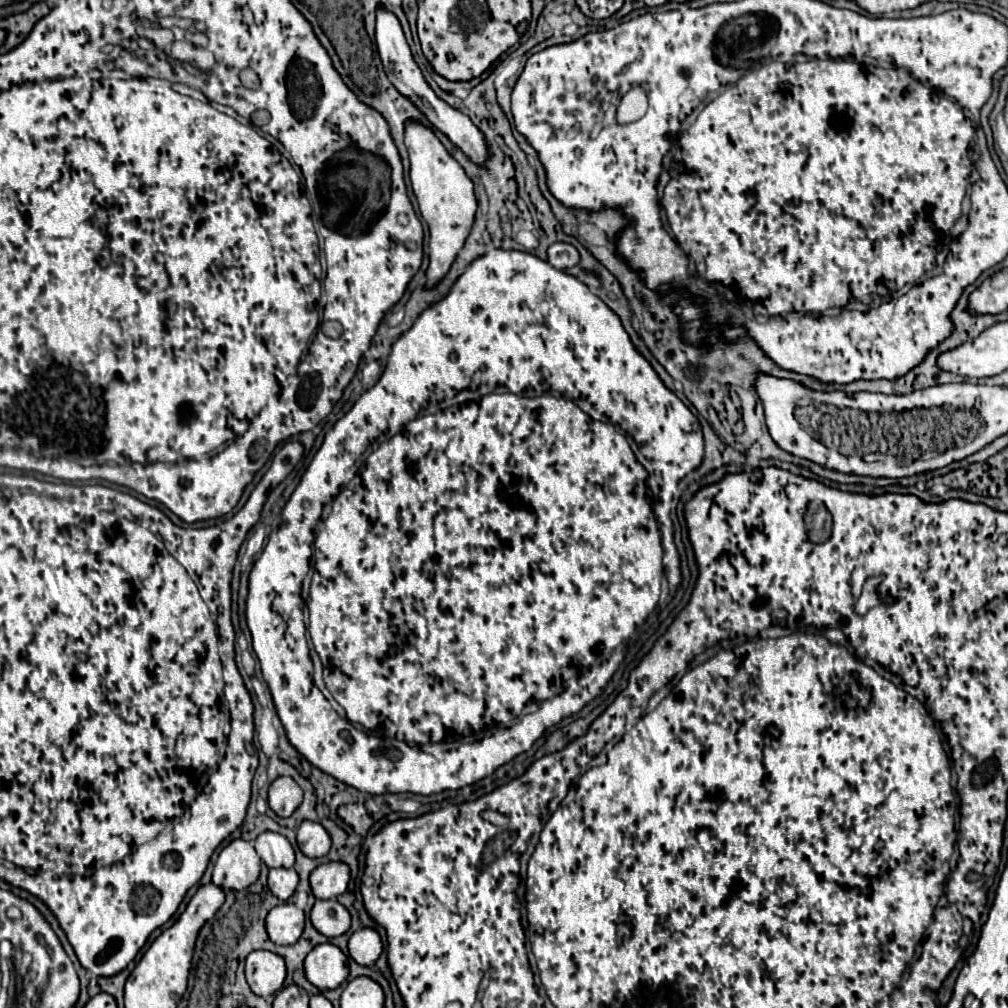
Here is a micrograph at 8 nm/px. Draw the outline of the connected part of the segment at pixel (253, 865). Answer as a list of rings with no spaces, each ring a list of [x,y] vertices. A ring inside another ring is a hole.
[[[233,840],[221,850],[213,866],[213,884],[223,892],[243,890],[251,886],[261,870],[261,858],[251,842]]]

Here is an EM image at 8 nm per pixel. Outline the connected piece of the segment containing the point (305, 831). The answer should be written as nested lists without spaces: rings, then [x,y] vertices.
[[[305,820],[297,830],[297,844],[305,856],[319,858],[319,856],[325,856],[329,852],[331,838],[321,824]]]

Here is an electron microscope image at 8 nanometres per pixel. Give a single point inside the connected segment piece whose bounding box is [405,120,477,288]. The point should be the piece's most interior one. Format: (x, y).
(444, 193)

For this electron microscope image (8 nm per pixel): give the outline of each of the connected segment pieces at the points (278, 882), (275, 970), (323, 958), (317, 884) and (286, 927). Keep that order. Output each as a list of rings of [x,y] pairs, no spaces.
[[[273,868],[269,870],[269,878],[267,878],[267,886],[271,888],[271,894],[277,896],[279,900],[289,900],[291,894],[295,892],[299,884],[299,876],[293,868]]]
[[[255,950],[247,956],[245,976],[257,996],[271,996],[283,986],[285,962],[273,952]]]
[[[319,944],[305,958],[305,976],[319,990],[333,990],[347,980],[347,956],[335,944]]]
[[[327,862],[317,866],[309,876],[311,892],[317,900],[337,898],[347,890],[349,868],[343,862]]]
[[[291,902],[275,906],[265,920],[269,938],[281,946],[295,944],[303,932],[303,926],[305,926],[305,914]]]

